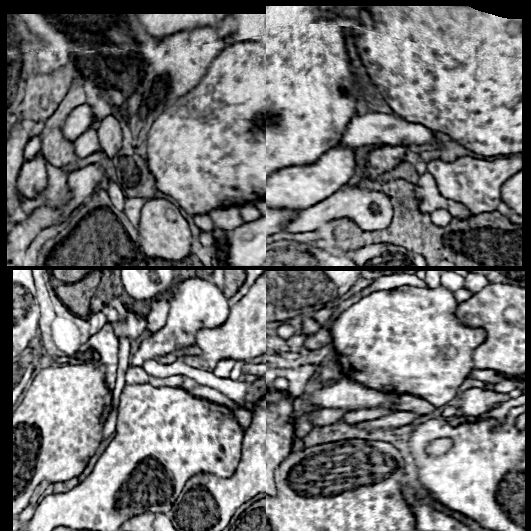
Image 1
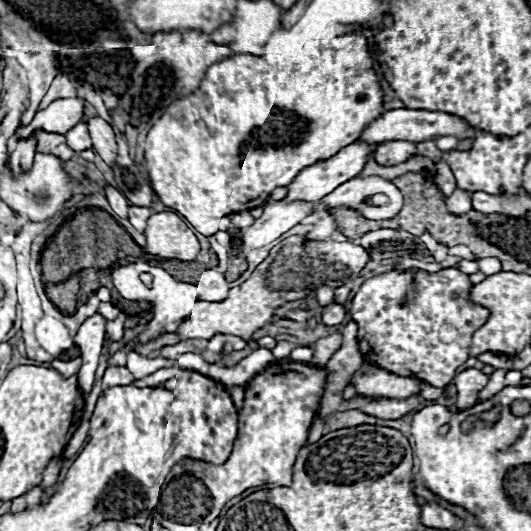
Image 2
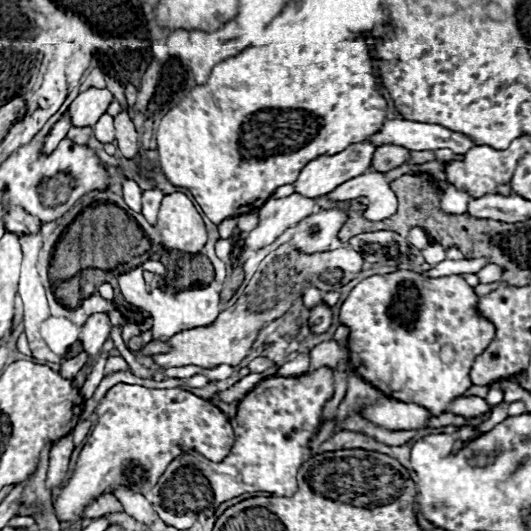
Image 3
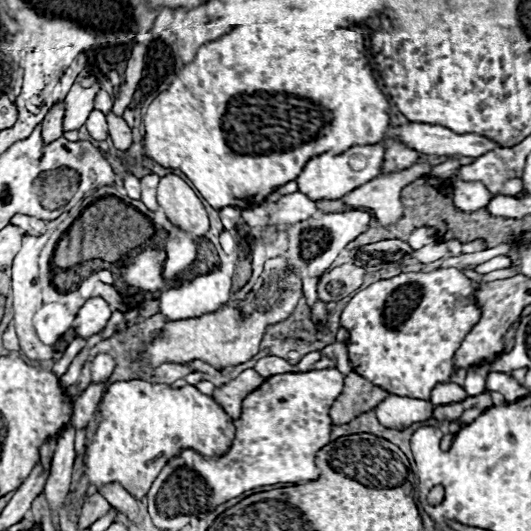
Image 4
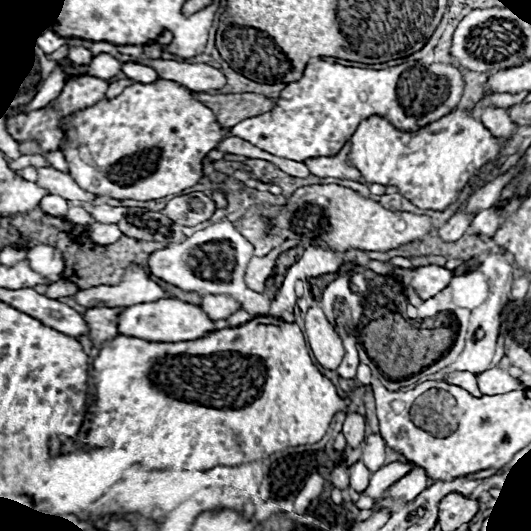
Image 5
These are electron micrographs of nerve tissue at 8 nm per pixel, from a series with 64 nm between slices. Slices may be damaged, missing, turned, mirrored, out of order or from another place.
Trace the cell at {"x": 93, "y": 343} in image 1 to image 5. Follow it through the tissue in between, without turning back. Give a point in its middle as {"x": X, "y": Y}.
{"x": 426, "y": 280}

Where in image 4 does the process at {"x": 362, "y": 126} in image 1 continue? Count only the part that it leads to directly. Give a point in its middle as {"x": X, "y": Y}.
{"x": 427, "y": 139}

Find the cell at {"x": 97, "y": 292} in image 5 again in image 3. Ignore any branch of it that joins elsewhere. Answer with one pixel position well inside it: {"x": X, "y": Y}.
{"x": 383, "y": 203}

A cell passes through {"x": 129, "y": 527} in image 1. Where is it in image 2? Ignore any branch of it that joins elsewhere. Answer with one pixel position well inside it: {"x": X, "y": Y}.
{"x": 108, "y": 530}

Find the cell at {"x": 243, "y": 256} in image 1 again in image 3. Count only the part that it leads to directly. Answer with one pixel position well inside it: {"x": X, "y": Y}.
{"x": 277, "y": 215}

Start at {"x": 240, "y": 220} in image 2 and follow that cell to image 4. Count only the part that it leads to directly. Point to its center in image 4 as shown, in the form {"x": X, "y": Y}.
{"x": 258, "y": 217}

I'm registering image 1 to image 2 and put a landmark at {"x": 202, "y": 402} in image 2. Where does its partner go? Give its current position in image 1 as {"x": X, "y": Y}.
{"x": 211, "y": 423}

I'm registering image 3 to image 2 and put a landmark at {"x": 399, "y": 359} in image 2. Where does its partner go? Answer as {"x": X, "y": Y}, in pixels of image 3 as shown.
{"x": 395, "y": 378}

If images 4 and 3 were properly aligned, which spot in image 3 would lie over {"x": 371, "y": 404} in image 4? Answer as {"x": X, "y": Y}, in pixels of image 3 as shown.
{"x": 369, "y": 414}

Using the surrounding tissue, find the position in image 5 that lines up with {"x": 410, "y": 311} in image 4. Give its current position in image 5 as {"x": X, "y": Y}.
{"x": 135, "y": 155}

